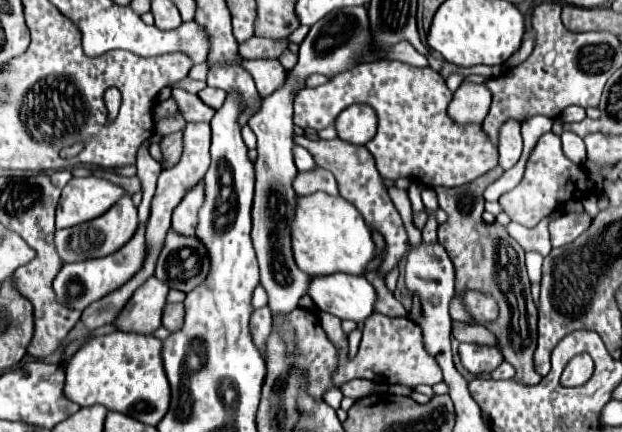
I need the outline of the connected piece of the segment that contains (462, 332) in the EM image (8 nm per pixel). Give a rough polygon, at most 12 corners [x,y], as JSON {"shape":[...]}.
{"shape":[[452,323],[458,341],[494,345],[494,335],[478,325]]}

